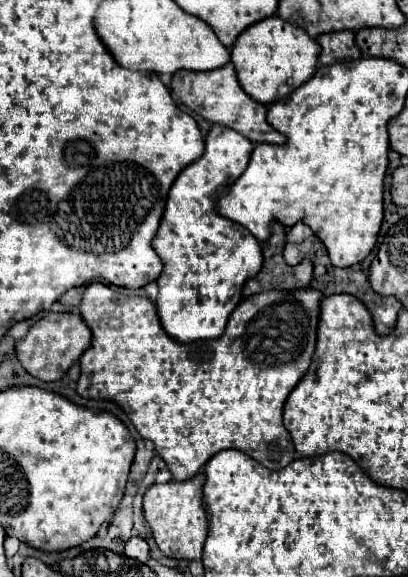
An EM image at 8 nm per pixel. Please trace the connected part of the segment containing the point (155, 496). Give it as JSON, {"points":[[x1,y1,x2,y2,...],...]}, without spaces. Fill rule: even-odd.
{"points":[[199,472,197,476,185,482,167,482,153,484,147,488,143,496,143,514,147,526,153,530,155,544,169,558,179,560,201,560,203,544,207,538,207,516,203,510,203,480,205,476]]}

